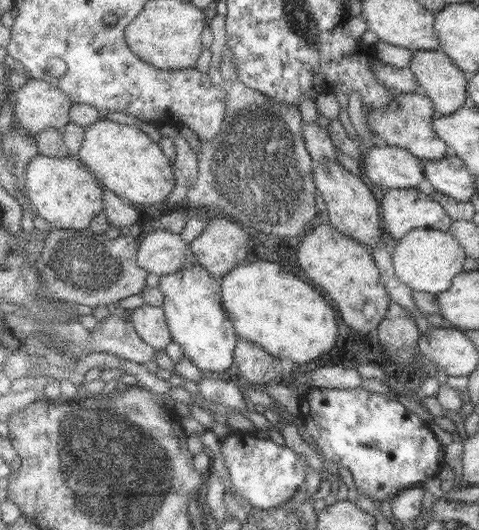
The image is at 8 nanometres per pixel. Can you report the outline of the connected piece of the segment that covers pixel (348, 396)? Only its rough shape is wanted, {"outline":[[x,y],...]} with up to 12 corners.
{"outline":[[312,388],[300,415],[357,493],[392,504],[444,466],[427,422],[364,389]]}

